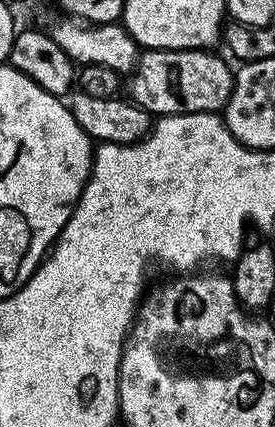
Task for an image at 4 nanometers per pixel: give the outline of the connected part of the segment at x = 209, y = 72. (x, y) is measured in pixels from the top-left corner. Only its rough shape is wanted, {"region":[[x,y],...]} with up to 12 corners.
{"region":[[149,48],[131,103],[155,118],[222,113],[236,73],[205,48]]}

